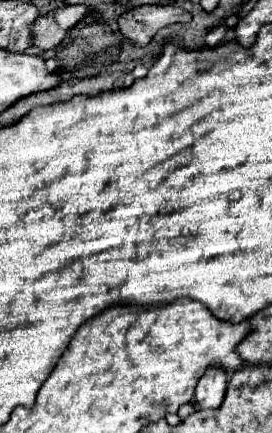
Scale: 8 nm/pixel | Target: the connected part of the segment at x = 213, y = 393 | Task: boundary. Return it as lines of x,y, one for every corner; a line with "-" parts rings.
209,367
195,389
195,401
201,409
219,409
227,391
227,373
221,367

